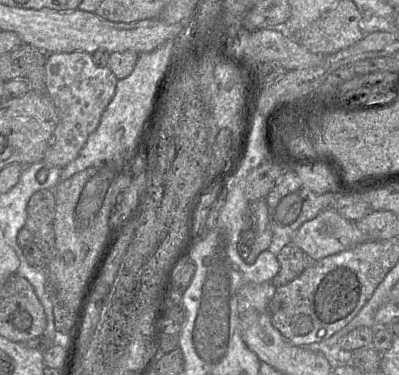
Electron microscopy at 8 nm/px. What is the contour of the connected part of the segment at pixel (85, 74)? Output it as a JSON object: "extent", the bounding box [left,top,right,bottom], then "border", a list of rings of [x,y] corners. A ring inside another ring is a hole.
{"extent":[42,51,118,168],"border":[[[75,51],[47,54],[45,80],[59,123],[42,161],[62,168],[78,156],[90,134],[99,126],[103,112],[115,95],[118,79],[108,67],[97,66],[91,54]]]}

